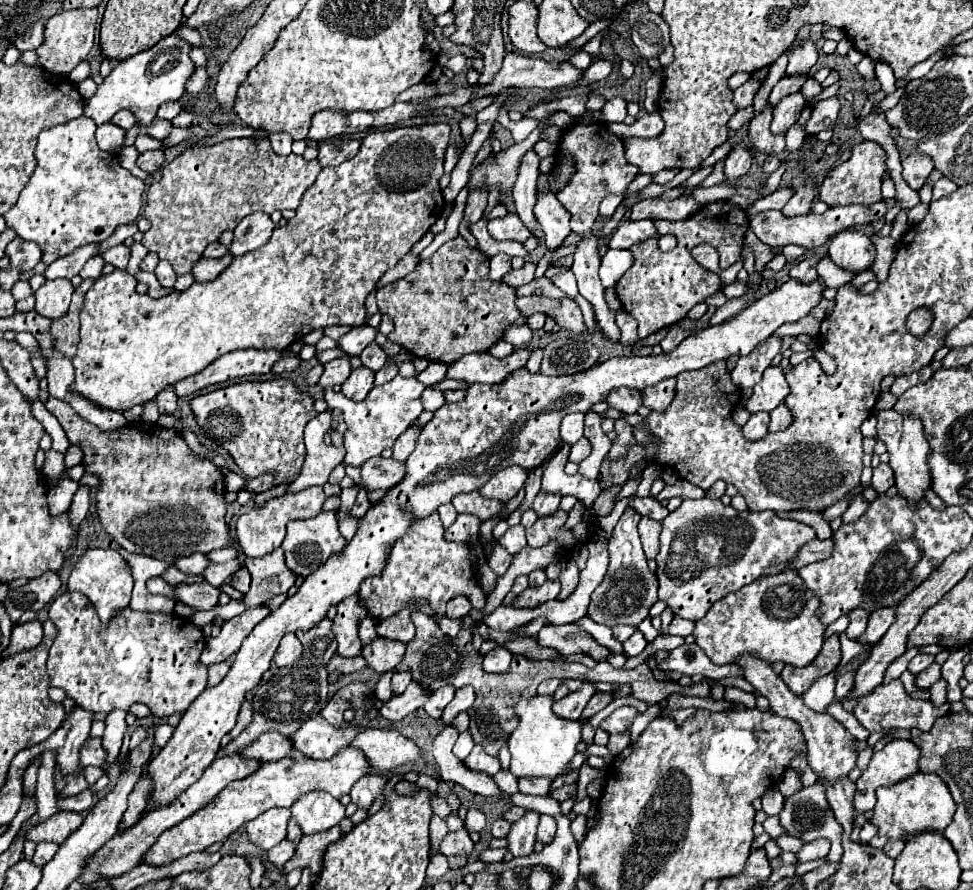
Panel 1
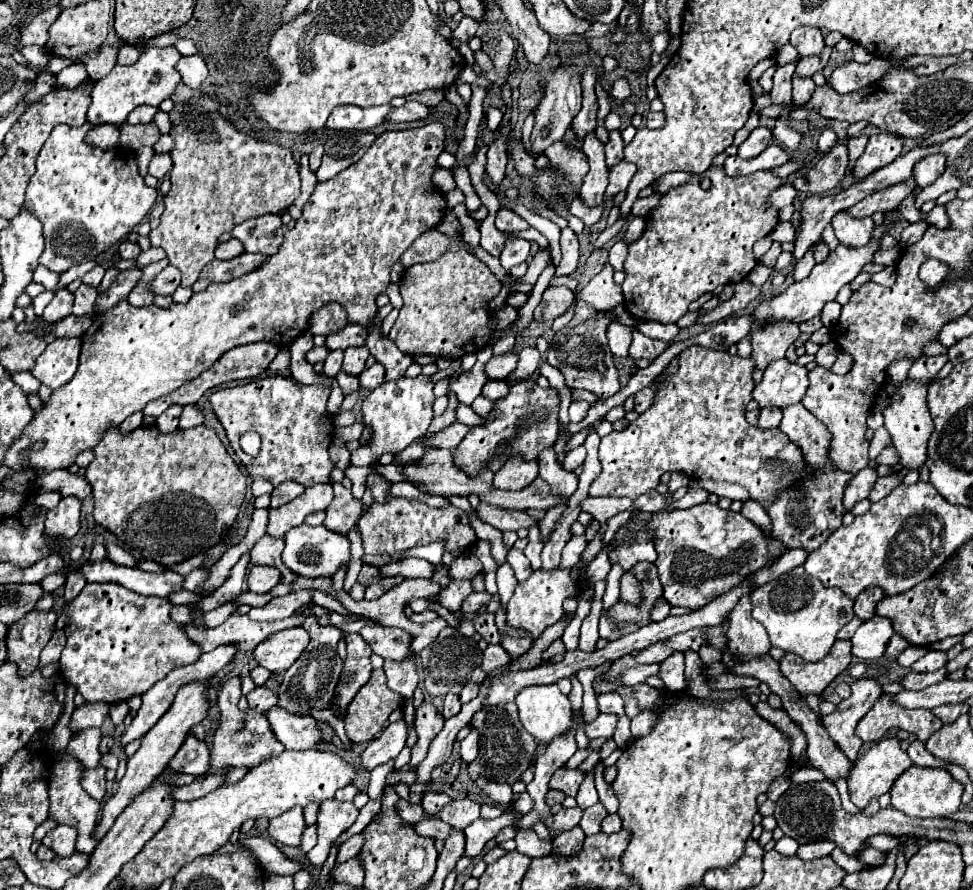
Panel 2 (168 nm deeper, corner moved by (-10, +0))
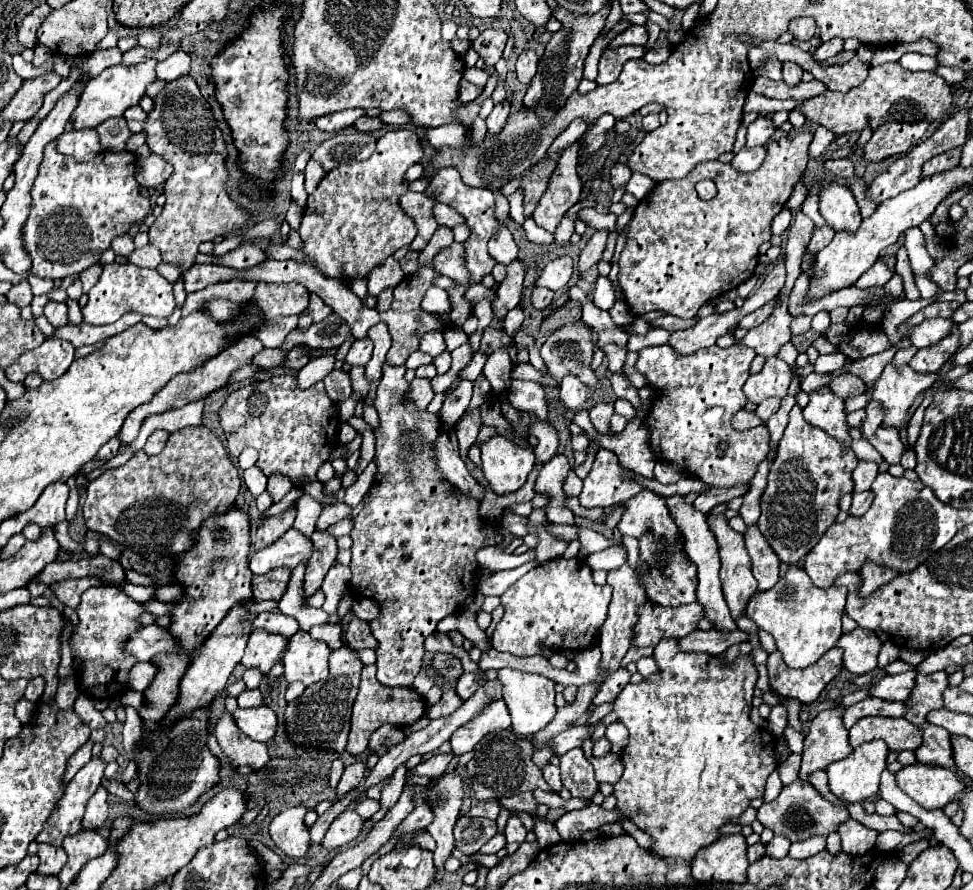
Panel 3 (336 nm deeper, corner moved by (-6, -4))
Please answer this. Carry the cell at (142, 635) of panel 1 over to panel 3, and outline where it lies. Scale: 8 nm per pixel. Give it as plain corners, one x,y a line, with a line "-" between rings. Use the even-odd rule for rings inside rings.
96,586
88,588
82,594
82,602
78,606
80,622
78,626
74,626
70,648
72,654
84,658
84,664
80,668
80,684
88,696
112,698
116,696
116,692
122,692
126,688
128,672
136,664
136,660
124,654
124,646
130,634
140,628
138,618
142,612
142,606
116,586

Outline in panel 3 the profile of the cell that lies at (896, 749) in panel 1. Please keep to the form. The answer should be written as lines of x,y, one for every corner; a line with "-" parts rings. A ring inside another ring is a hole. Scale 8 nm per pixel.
874,740
854,748
848,758
832,762
826,768
830,792
850,802
862,802
864,798
878,794
880,774
886,768
886,756
886,744

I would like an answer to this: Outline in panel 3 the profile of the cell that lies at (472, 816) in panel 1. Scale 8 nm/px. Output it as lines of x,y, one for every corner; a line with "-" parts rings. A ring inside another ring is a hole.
510,818
508,820
508,824
506,824
506,832
504,832
504,836
506,836
507,843
518,842
518,844
522,844
524,840
526,840
526,828
522,826
522,822
520,822
520,818

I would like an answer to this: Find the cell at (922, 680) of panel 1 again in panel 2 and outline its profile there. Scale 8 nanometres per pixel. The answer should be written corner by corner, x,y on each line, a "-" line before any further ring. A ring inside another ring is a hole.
940,668
936,672
928,672
928,674
916,674
910,672
908,676
904,676
902,684
906,690
924,690
936,682
942,682
946,678
946,668

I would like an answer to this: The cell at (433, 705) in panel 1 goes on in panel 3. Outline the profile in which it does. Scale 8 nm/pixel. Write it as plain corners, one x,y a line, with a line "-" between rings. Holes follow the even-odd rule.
448,688
448,690
442,694
442,700
428,710
428,718
448,716
448,714
452,714
454,710
458,710
462,704
464,704
464,700
456,694
456,690
454,690
454,688

